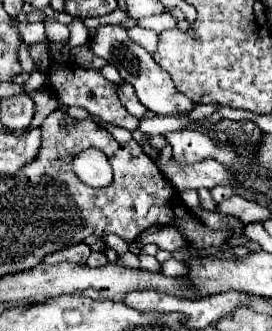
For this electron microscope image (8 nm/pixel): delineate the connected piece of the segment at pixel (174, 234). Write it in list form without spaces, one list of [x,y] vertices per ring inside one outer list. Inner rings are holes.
[[[174,226],[163,227],[157,233],[149,233],[141,240],[135,242],[139,248],[142,248],[148,243],[154,243],[161,250],[166,250],[169,252],[179,250],[187,244],[181,232],[177,228],[174,228]]]

